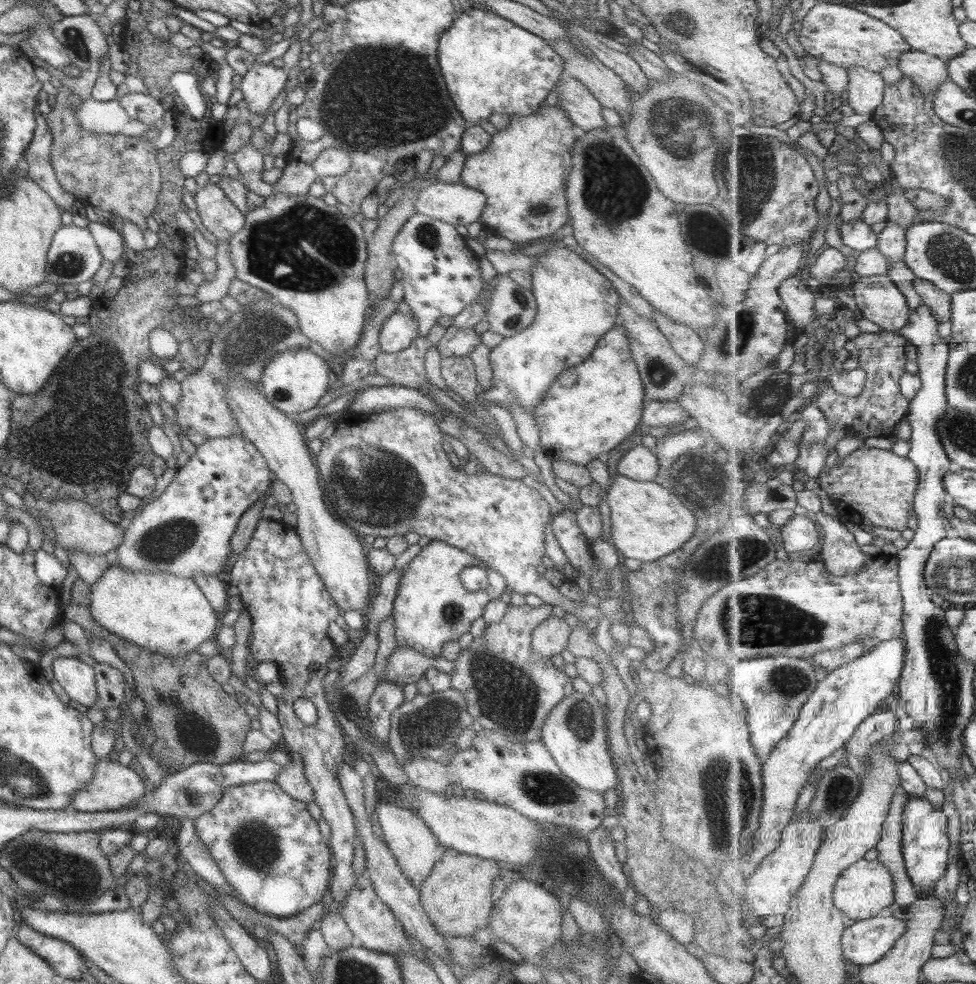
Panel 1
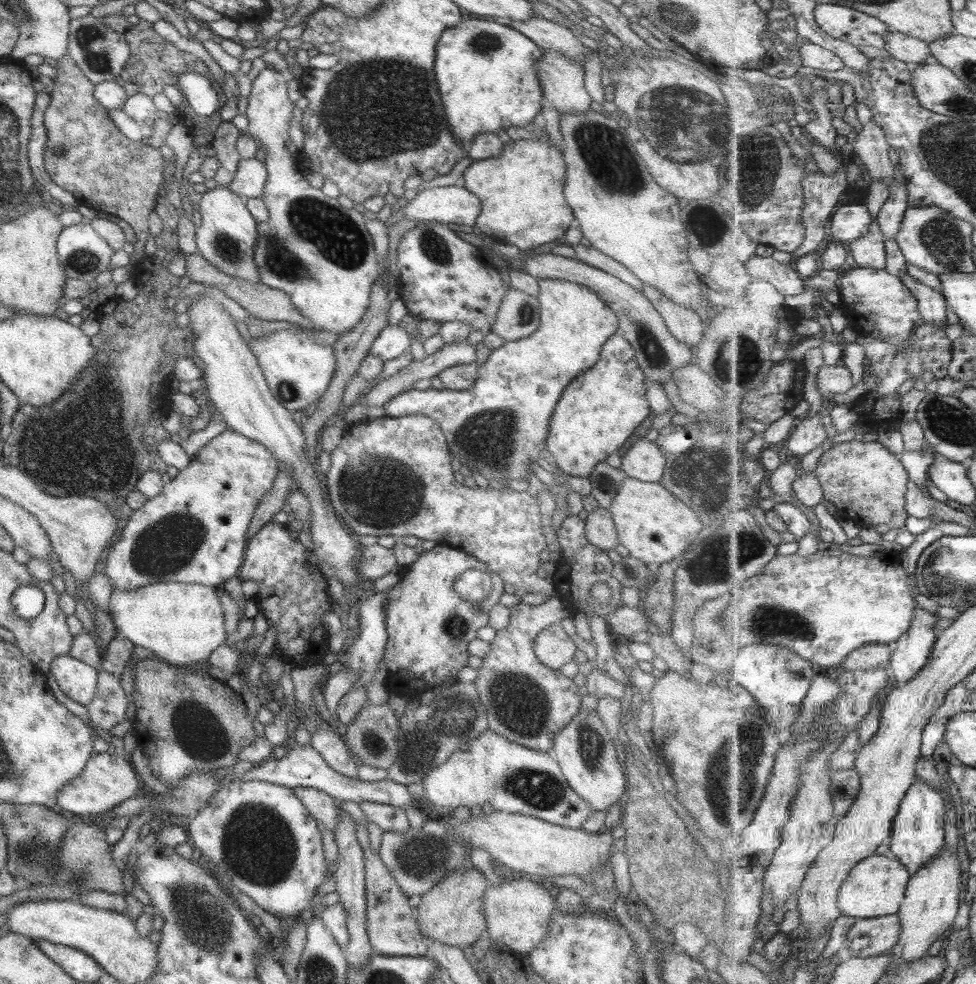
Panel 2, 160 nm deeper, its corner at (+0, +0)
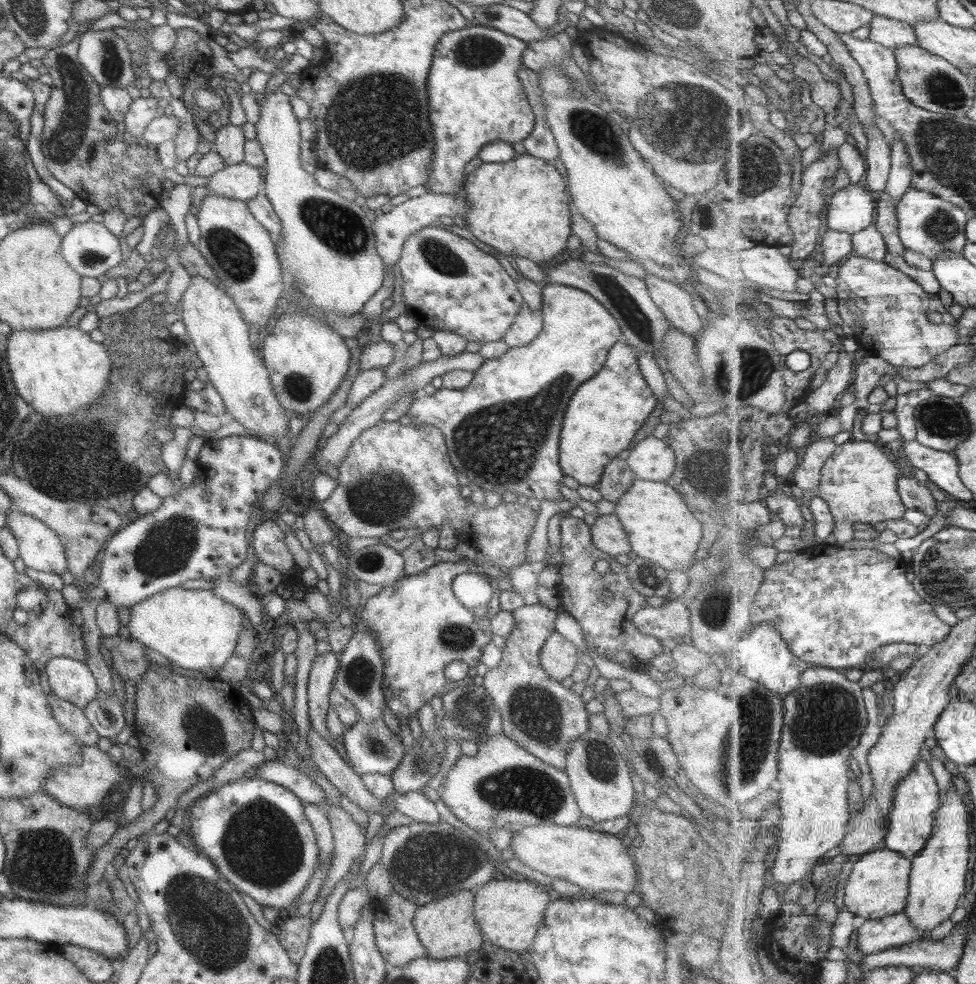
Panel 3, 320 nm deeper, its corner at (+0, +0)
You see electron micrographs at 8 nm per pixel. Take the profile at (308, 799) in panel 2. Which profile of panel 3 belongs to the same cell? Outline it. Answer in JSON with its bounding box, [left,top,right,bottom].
[308,802,366,923]

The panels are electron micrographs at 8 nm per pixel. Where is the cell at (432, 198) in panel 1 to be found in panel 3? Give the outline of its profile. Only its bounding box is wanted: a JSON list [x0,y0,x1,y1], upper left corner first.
[371,192,467,271]

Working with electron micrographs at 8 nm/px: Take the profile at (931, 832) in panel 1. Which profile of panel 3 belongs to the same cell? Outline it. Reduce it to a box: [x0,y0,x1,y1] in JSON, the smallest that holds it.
[884,760,942,860]

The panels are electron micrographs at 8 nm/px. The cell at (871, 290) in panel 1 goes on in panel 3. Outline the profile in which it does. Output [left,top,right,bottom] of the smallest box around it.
[836,254,959,368]

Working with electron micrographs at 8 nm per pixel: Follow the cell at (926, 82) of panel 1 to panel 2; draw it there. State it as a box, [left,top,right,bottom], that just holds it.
[884,31,933,66]

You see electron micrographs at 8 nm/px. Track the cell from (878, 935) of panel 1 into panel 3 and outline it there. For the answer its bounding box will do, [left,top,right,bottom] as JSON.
[857,913,922,955]

